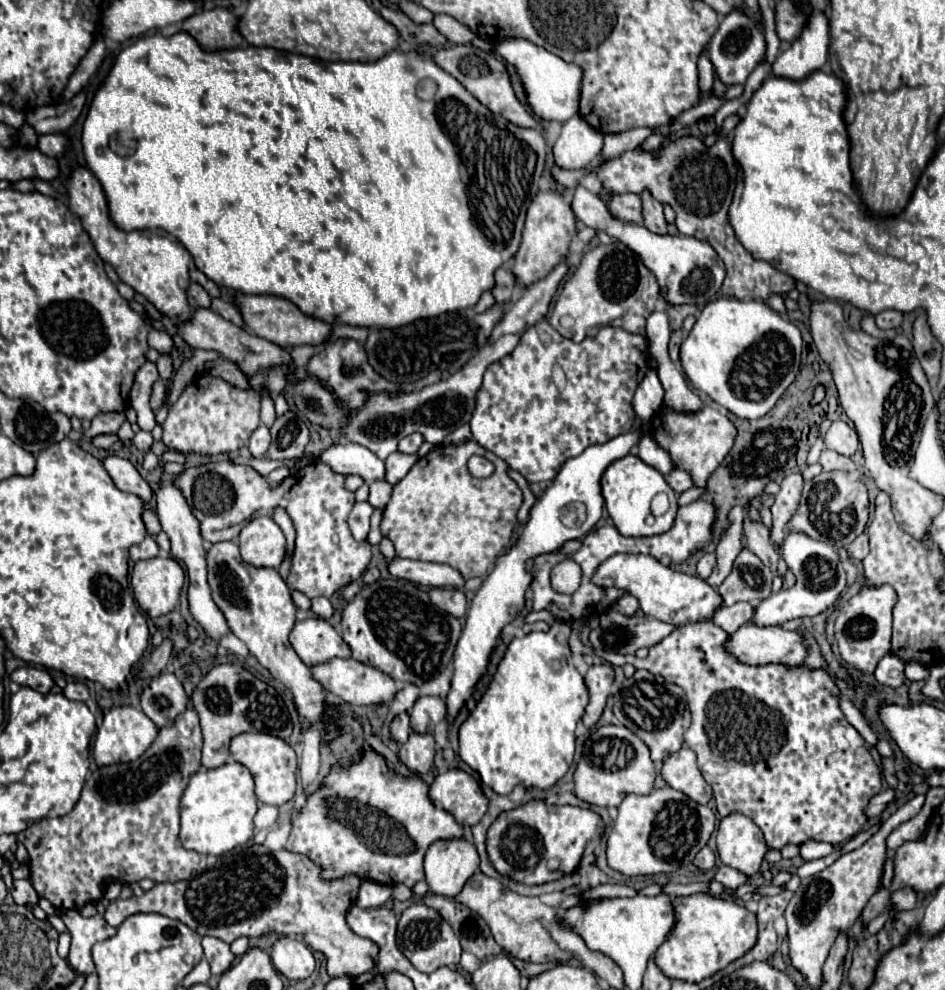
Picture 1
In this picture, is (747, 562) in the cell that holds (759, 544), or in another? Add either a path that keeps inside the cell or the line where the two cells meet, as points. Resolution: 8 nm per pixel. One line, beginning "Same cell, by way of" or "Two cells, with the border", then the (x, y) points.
Two cells, with the border (747, 548), (773, 571), (773, 592)

